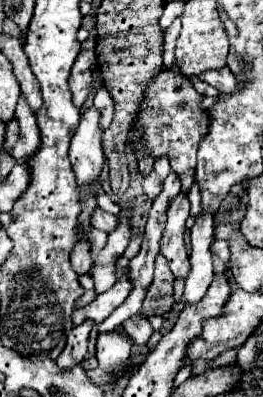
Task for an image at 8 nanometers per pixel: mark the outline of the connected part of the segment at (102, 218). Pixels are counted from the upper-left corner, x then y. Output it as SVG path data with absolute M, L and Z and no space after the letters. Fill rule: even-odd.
M97 205L93 209L93 213L91 213L91 225L105 231L105 233L109 233L117 225L117 215L111 215L111 213L103 211L103 209L99 209L99 205Z

